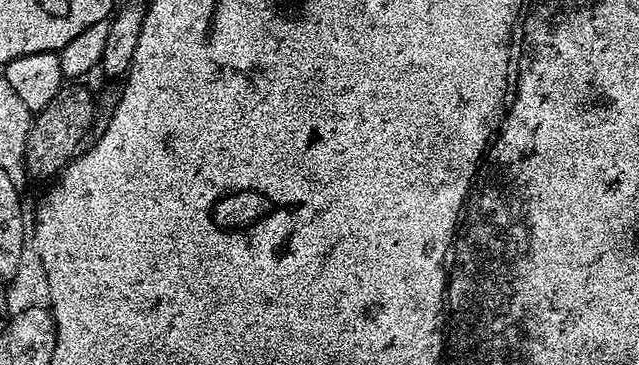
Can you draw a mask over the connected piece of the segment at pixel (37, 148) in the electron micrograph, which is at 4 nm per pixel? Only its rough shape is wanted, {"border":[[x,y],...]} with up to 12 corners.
{"border":[[66,83],[32,117],[23,168],[52,181],[86,143],[97,104]]}

